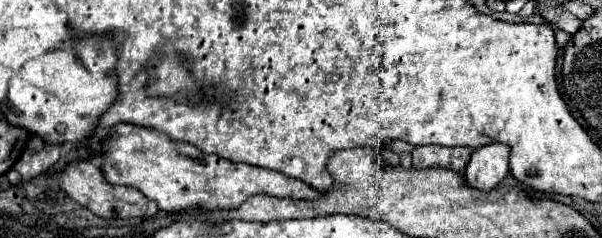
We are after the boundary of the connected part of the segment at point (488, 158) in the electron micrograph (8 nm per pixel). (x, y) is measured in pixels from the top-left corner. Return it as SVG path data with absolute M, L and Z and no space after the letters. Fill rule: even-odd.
M493 143L471 153L465 169L465 183L473 189L489 191L497 187L509 173L509 147Z

